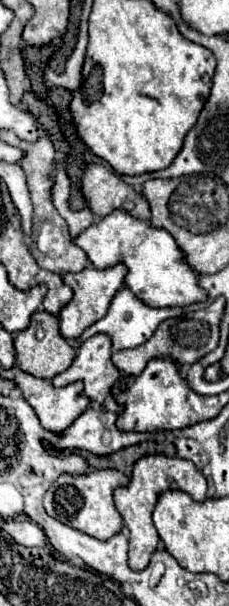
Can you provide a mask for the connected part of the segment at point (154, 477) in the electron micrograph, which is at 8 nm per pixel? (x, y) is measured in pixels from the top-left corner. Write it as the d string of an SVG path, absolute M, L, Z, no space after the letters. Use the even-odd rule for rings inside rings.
M143 456L141 460L135 462L133 468L133 476L127 488L117 488L115 490L115 506L119 510L119 514L123 516L125 526L131 532L129 538L129 568L131 570L145 570L149 566L149 560L159 544L159 534L153 526L151 520L151 512L157 504L157 498L167 492L167 490L185 490L193 500L203 502L207 496L207 480L205 476L193 466L193 462L189 460L181 460L181 458L169 458L169 456Z

